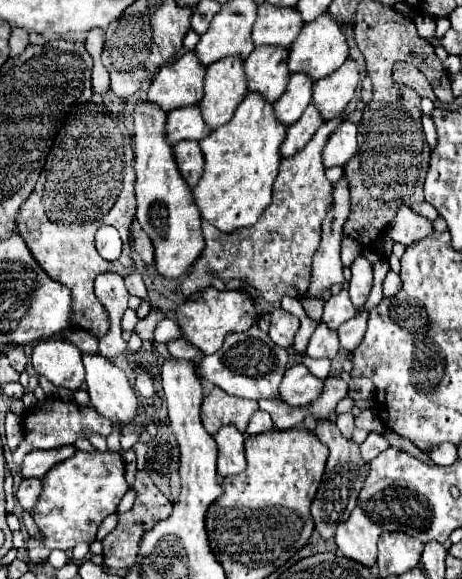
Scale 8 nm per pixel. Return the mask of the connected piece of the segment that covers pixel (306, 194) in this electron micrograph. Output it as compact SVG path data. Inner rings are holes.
M346 112L322 124L304 150L296 156L282 158L280 174L284 176L274 182L272 204L262 212L260 220L252 228L240 228L240 232L224 232L218 238L216 228L202 220L202 232L206 248L200 262L194 264L192 272L182 282L182 292L188 296L200 288L210 286L208 272L216 272L224 282L230 278L246 278L268 302L280 302L284 294L300 298L308 290L308 280L312 276L312 256L320 246L322 222L332 208L332 182L326 178L326 168L322 164L322 150L328 142L328 136L344 122Z

